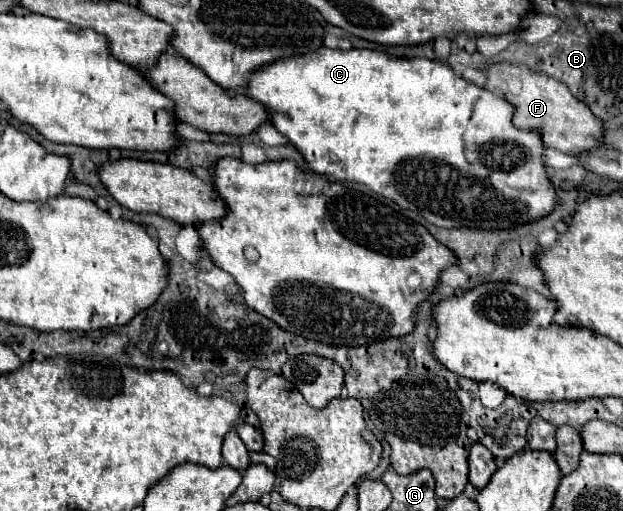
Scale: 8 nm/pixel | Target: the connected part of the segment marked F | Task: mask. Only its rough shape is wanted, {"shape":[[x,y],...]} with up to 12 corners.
{"shape":[[511,63],[487,67],[515,127],[577,155],[601,121],[561,81]]}

